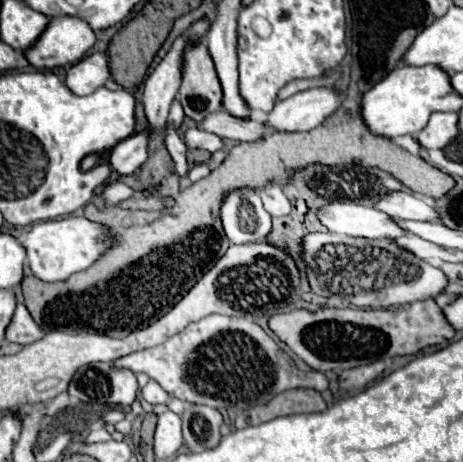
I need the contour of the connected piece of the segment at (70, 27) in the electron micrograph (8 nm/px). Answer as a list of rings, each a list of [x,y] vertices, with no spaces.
[[[57,16],[33,48],[23,52],[35,68],[77,64],[95,44],[93,28],[79,16]]]

